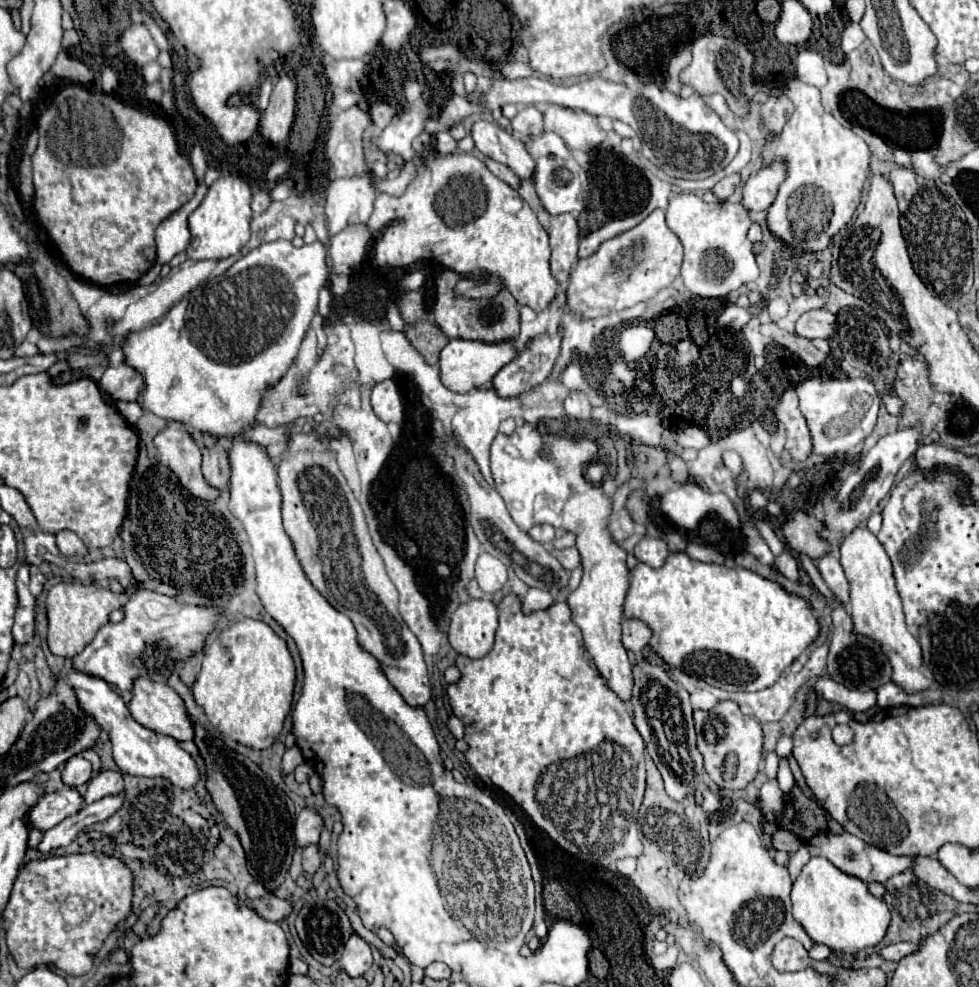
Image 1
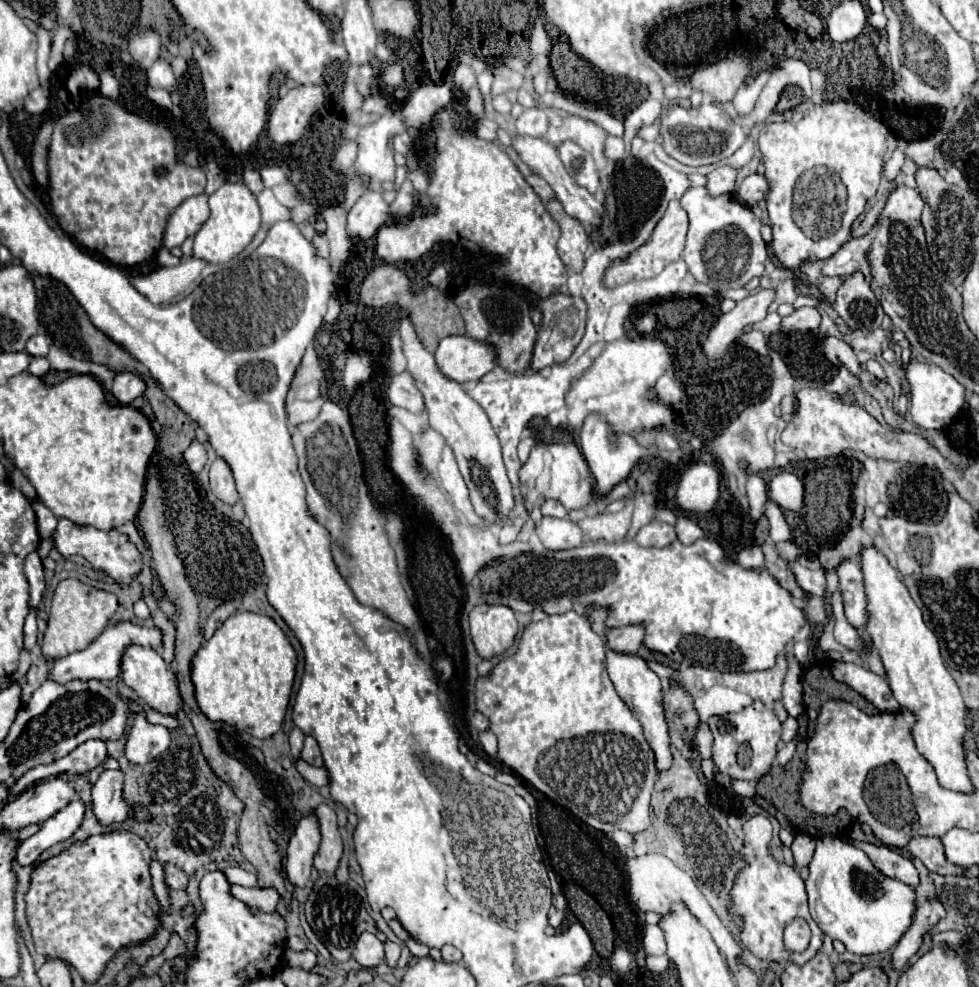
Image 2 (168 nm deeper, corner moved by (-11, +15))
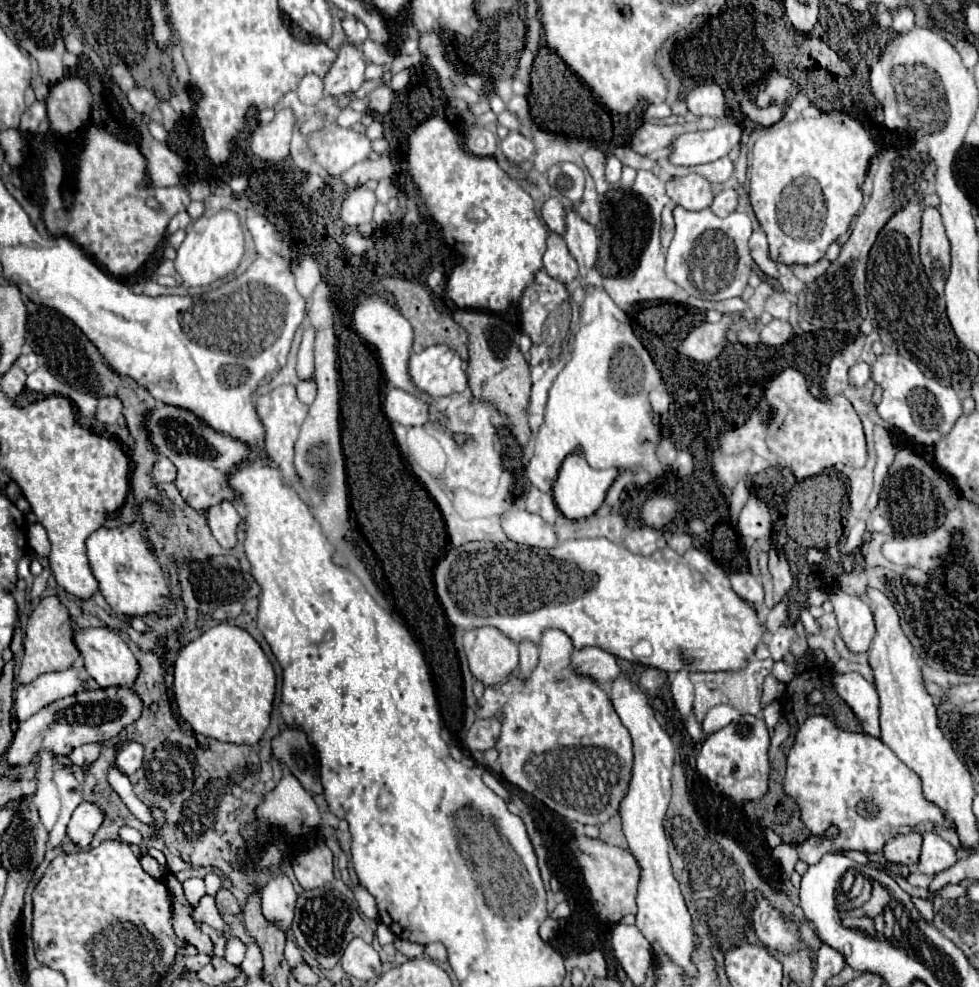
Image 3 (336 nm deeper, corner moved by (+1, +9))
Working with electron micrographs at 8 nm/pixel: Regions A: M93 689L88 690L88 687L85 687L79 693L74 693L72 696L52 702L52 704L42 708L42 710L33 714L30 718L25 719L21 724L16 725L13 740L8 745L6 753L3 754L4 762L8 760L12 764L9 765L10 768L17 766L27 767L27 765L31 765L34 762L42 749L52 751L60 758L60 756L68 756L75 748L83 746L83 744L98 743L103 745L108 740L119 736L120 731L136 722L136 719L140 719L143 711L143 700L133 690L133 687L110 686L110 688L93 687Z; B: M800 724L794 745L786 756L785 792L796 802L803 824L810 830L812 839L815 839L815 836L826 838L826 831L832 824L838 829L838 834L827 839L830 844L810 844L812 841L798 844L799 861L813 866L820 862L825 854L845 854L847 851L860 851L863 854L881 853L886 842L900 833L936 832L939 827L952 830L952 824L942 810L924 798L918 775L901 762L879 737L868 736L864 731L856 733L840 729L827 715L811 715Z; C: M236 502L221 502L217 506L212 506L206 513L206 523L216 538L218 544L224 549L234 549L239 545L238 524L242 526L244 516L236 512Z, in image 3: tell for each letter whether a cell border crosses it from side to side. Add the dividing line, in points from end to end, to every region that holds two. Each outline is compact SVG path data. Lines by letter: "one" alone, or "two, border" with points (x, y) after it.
A: one
B: one
C: one

